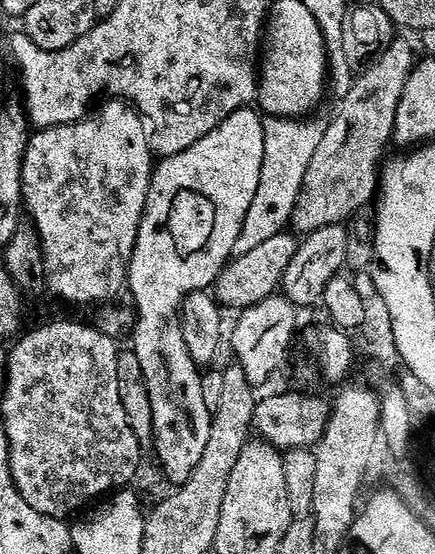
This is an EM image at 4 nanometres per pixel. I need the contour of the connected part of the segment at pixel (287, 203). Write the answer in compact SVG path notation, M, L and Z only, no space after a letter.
M271 116L264 118L266 152L262 160L262 180L258 180L258 192L254 192L254 204L250 204L250 212L246 212L238 244L234 244L233 258L246 256L246 252L258 248L258 244L289 229L310 160L314 160L314 152L318 152L318 144L322 144L324 139L325 123L308 121Z

